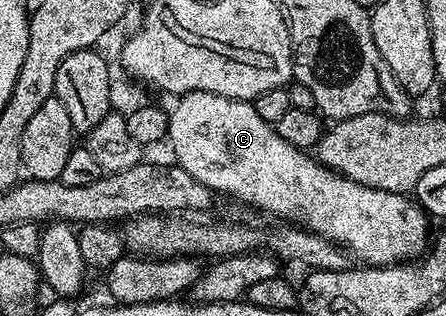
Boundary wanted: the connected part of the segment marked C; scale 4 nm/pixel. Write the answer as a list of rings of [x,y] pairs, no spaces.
[[[193,91],[178,98],[175,110],[170,110],[167,119],[166,140],[171,141],[175,152],[174,164],[180,165],[197,183],[209,187],[216,194],[228,193],[255,209],[264,209],[275,217],[288,217],[288,222],[298,223],[311,233],[342,245],[356,262],[369,265],[397,265],[418,258],[428,248],[427,221],[424,213],[410,196],[393,191],[381,191],[365,187],[333,169],[326,169],[310,152],[285,143],[277,135],[274,125],[265,123],[257,115],[250,101],[238,101],[216,93]]]

